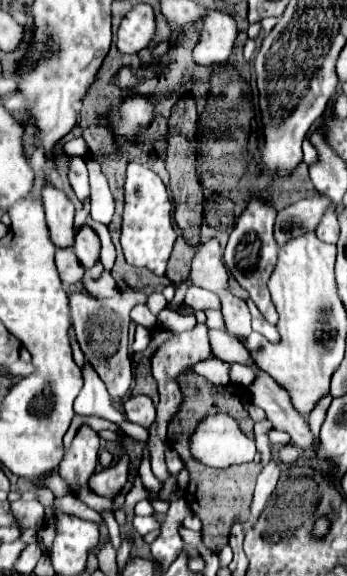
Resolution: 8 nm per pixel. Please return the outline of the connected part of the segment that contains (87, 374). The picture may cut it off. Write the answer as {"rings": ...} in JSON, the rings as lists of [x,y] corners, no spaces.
{"rings":[[[89,365],[83,369],[83,379],[85,385],[75,399],[75,413],[77,415],[97,415],[97,417],[107,417],[107,411],[111,411],[111,397],[107,389],[103,387],[103,381],[91,371]]]}

